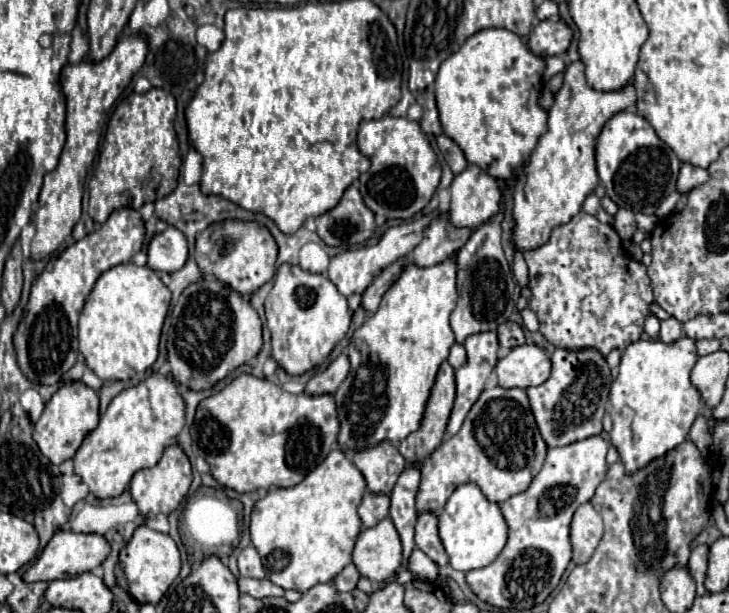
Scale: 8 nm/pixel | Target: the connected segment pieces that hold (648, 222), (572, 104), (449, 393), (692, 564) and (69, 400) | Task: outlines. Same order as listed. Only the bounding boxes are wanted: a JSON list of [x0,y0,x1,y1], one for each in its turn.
[[635,213,657,231],[513,61,637,251],[399,361,457,463],[689,545,707,595],[33,381,99,465]]

